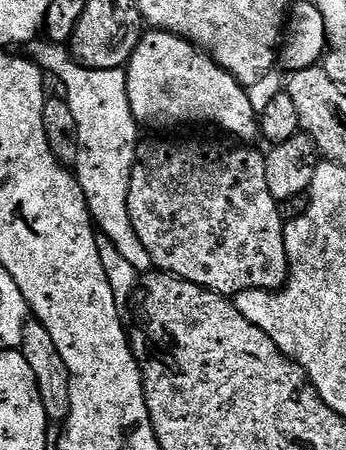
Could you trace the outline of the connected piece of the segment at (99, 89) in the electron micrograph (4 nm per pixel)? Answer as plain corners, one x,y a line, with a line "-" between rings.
44,39
29,41
23,47
23,53
39,68
50,69
66,89
64,92
71,115
75,115
75,123
79,127
75,176
98,234
110,241
115,251
119,251
119,255
123,255
123,259
127,259
138,274
150,272
154,268
153,260
151,255
147,255
147,247
139,243
139,235
135,235
127,211
127,191
139,144
139,123
131,111
125,69
88,69
73,60
64,44
50,43

